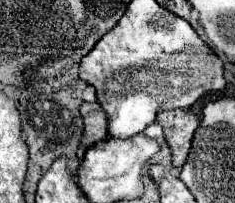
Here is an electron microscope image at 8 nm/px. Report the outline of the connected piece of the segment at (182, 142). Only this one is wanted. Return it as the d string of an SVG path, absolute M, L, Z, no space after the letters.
M175 109L175 111L159 111L157 121L163 125L167 143L171 147L173 165L181 169L181 165L187 159L193 133L199 127L199 119L189 109Z

